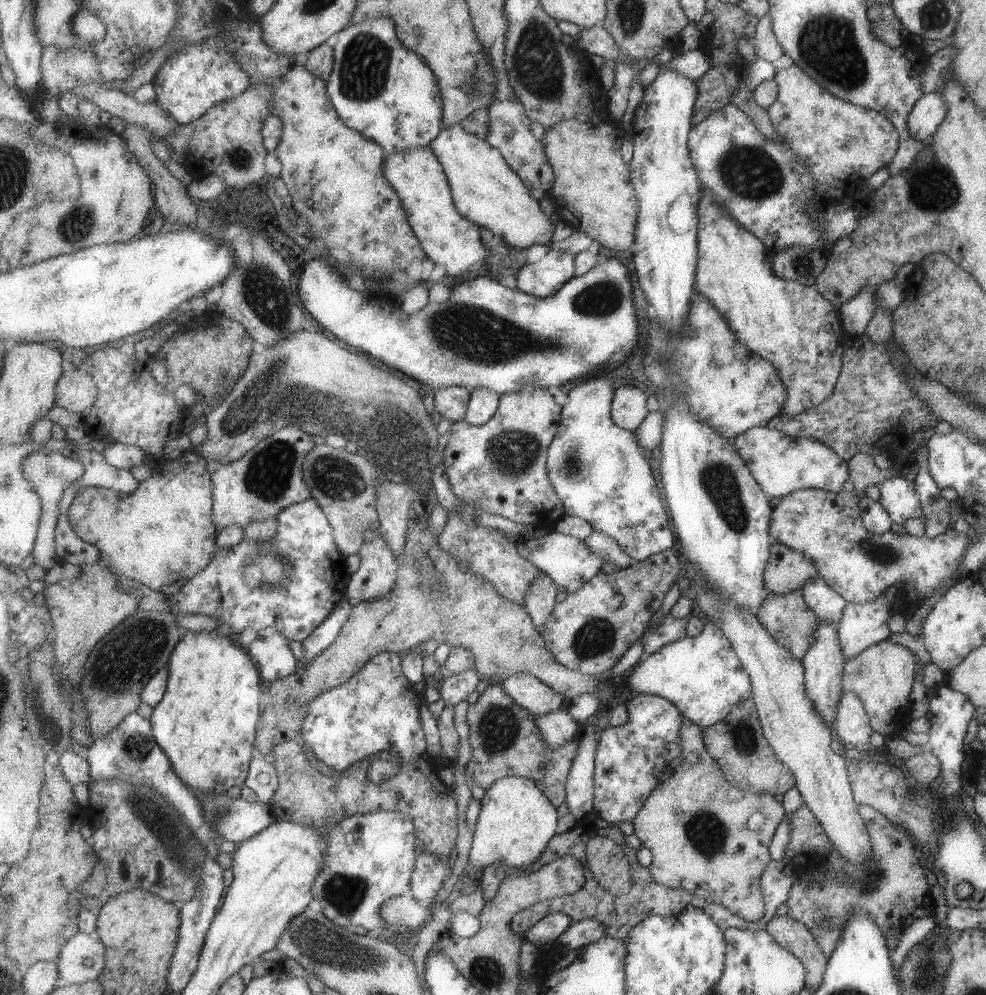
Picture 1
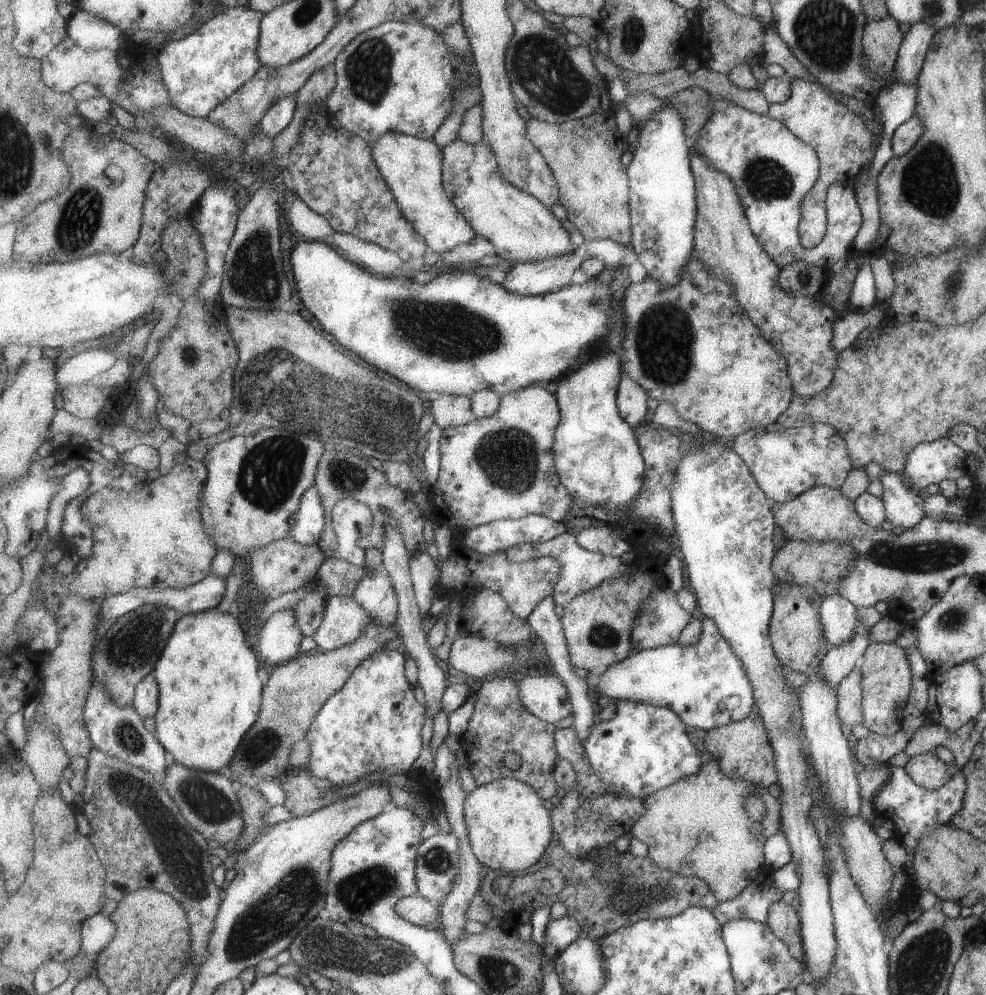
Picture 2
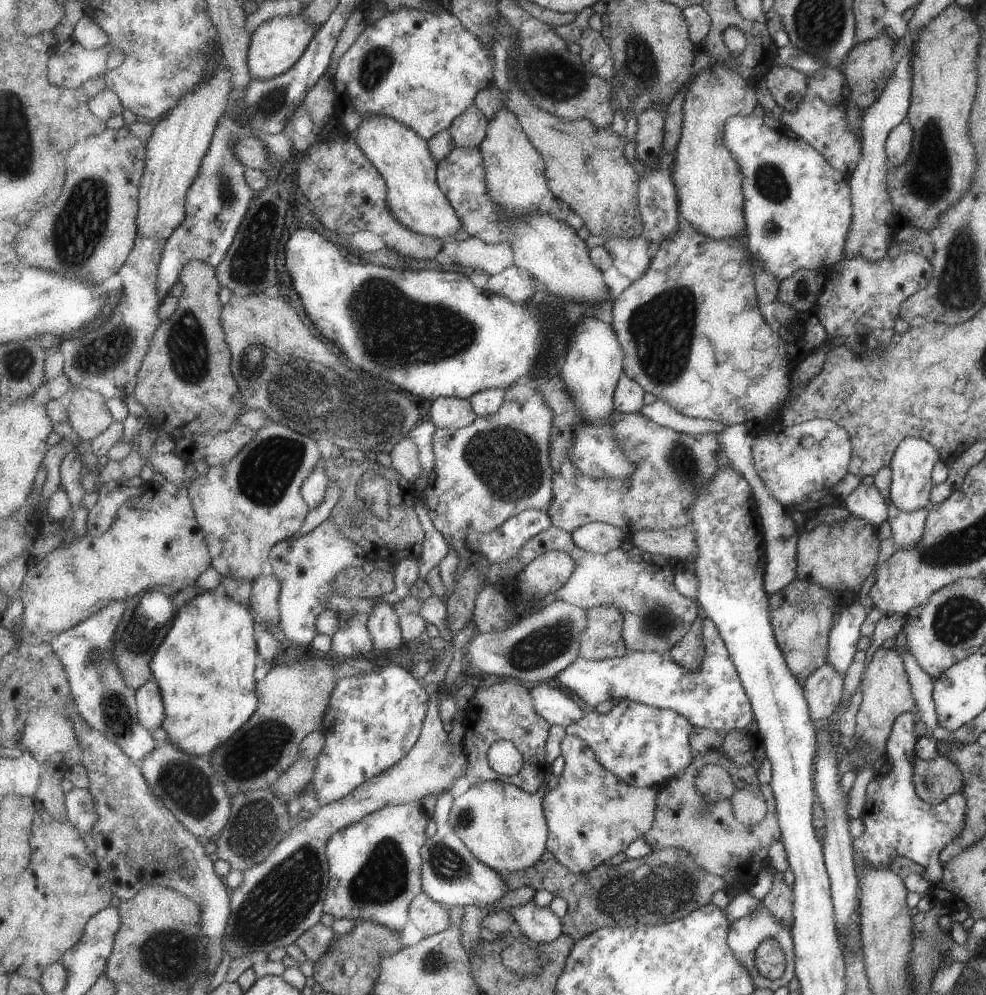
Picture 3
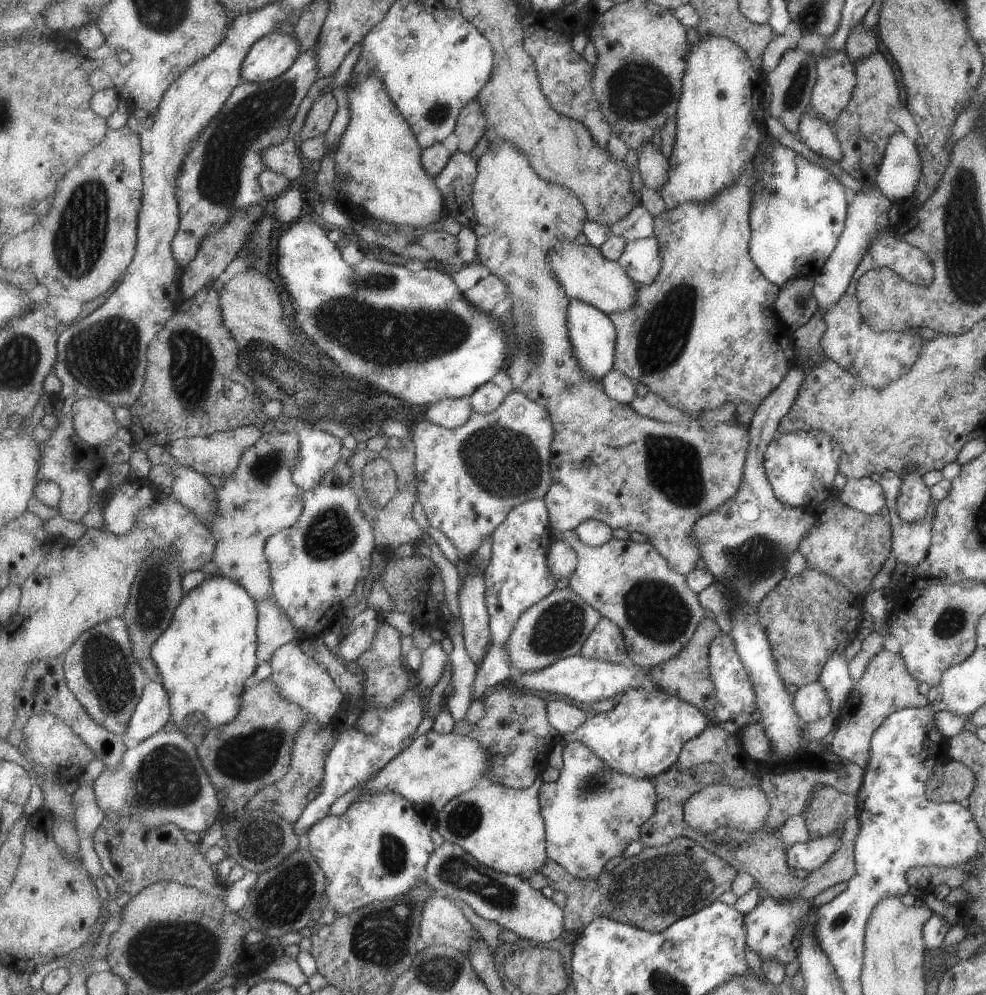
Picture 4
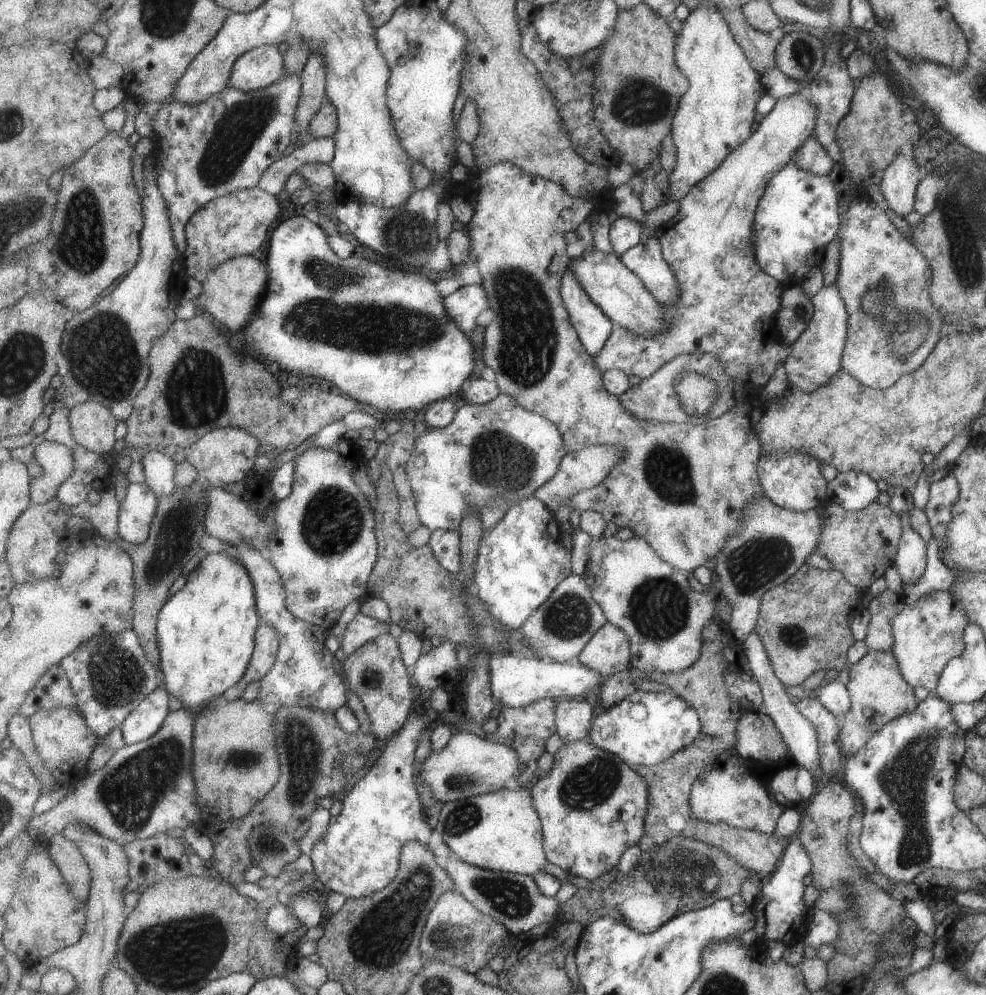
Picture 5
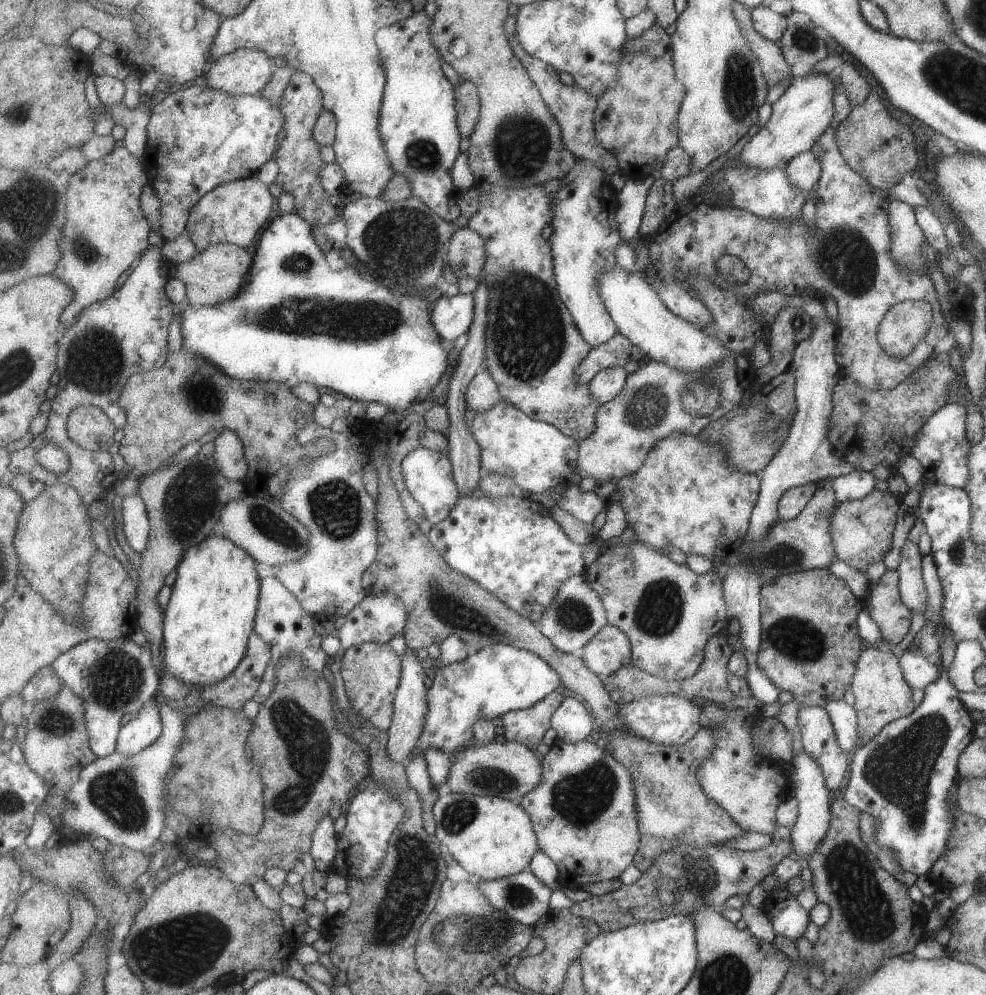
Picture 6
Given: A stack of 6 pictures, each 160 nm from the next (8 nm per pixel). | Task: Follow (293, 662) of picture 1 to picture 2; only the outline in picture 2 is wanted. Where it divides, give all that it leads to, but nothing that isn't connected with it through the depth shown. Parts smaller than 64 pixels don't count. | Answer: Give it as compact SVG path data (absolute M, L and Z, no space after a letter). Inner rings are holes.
M293 606L274 612L259 628L259 658L265 666L276 668L300 656L304 632Z

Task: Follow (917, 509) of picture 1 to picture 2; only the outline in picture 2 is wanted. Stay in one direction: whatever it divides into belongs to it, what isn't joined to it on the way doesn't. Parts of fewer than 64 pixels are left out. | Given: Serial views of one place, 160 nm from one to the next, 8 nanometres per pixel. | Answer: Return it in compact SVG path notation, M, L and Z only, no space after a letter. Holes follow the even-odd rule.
M881 470L878 479L882 486L881 500L885 505L886 520L893 527L915 527L925 516L922 498L902 484L899 473Z

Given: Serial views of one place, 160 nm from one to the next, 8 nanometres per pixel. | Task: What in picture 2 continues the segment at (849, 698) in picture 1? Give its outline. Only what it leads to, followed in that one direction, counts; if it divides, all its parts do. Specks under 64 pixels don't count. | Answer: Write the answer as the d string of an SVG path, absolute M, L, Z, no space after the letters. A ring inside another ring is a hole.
M856 664L849 675L837 684L836 713L841 723L849 726L863 723L862 688L860 687L860 664Z

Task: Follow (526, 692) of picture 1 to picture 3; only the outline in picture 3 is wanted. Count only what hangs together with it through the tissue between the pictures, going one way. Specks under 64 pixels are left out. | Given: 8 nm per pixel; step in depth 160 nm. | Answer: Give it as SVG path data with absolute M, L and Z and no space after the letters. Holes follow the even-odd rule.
M553 682L531 685L533 708L551 725L567 728L585 716L587 708L581 708L573 698L569 698L560 686L551 686Z

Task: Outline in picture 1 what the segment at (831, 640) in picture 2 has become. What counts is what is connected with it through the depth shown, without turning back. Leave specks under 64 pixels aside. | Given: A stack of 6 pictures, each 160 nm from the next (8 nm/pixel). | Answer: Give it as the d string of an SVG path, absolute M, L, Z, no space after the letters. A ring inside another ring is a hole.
M813 576L805 580L800 591L803 600L806 600L806 604L814 610L815 617L818 617L823 624L836 624L839 621L846 601L833 592L830 584L818 576Z

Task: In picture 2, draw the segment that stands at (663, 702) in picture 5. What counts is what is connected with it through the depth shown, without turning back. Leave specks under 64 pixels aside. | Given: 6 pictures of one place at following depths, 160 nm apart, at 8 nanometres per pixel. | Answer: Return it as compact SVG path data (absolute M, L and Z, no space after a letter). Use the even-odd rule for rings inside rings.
M625 699L617 700L616 705L616 715L610 721L597 721L584 744L587 754L591 757L591 764L594 764L595 770L599 772L610 793L623 793L630 797L645 798L655 791L671 786L682 778L697 774L701 770L701 752L693 744L688 732L689 726L681 720L678 712L667 707Z

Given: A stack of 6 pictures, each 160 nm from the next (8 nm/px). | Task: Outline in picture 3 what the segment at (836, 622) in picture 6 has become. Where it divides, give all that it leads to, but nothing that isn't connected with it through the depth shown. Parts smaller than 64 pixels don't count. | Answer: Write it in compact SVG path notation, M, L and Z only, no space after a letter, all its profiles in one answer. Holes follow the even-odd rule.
M797 579L791 580L783 588L769 595L769 601L774 638L782 657L785 658L787 668L798 680L805 680L815 668L826 663L830 629L842 602L833 599L830 592L818 584Z

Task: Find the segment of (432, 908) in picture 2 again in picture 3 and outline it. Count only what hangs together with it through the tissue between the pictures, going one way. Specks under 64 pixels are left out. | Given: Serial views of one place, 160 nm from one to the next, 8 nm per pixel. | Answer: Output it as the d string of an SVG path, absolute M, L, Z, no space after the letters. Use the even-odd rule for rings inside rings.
M422 893L411 902L410 920L426 936L432 936L451 926L449 908Z

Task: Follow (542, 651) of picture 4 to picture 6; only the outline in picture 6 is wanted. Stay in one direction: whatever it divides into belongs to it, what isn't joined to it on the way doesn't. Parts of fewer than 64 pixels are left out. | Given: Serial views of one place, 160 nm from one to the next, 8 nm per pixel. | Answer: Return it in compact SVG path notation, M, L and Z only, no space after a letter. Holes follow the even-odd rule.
M575 574L563 582L559 594L555 596L554 604L543 612L543 619L537 622L540 632L543 632L559 651L576 655L580 654L607 624L606 605L581 574Z

